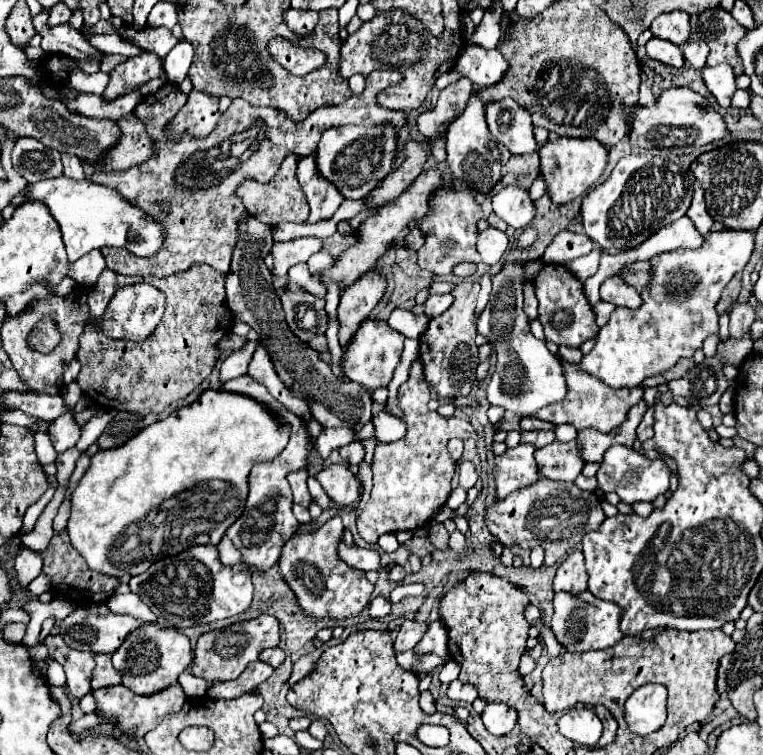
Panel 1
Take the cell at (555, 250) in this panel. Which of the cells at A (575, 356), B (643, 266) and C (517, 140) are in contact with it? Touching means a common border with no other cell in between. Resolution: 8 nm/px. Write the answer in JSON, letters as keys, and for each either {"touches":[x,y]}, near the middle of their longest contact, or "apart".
{"A":"apart","B":"apart","C":"apart"}

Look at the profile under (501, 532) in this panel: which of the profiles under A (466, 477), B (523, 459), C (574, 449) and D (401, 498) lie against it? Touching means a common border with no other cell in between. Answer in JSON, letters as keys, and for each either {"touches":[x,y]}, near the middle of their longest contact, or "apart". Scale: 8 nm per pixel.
{"A":"apart","B":{"touches":[518,489]},"C":{"touches":[556,480]},"D":"apart"}

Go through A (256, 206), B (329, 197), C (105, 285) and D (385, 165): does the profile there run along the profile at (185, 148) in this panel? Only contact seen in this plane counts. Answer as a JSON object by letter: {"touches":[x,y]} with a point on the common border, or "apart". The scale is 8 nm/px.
{"A":{"touches":[260,182]},"B":{"touches":[306,155]},"C":{"touches":[119,273]},"D":{"touches":[356,125]}}

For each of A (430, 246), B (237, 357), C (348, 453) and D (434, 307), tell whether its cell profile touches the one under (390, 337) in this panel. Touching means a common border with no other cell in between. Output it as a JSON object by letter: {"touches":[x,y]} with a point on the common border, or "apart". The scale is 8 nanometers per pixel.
{"A":"apart","B":"apart","C":"apart","D":"apart"}

